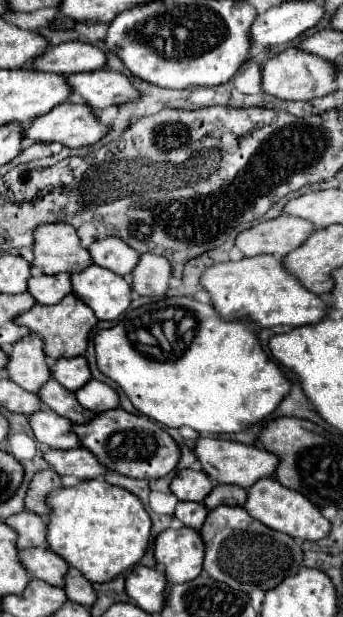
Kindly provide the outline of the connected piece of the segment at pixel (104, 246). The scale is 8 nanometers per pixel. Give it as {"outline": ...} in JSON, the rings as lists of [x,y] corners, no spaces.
{"outline":[[[106,237],[88,247],[96,265],[106,267],[118,275],[128,275],[140,259],[140,253],[134,251],[126,241],[118,237]]]}

